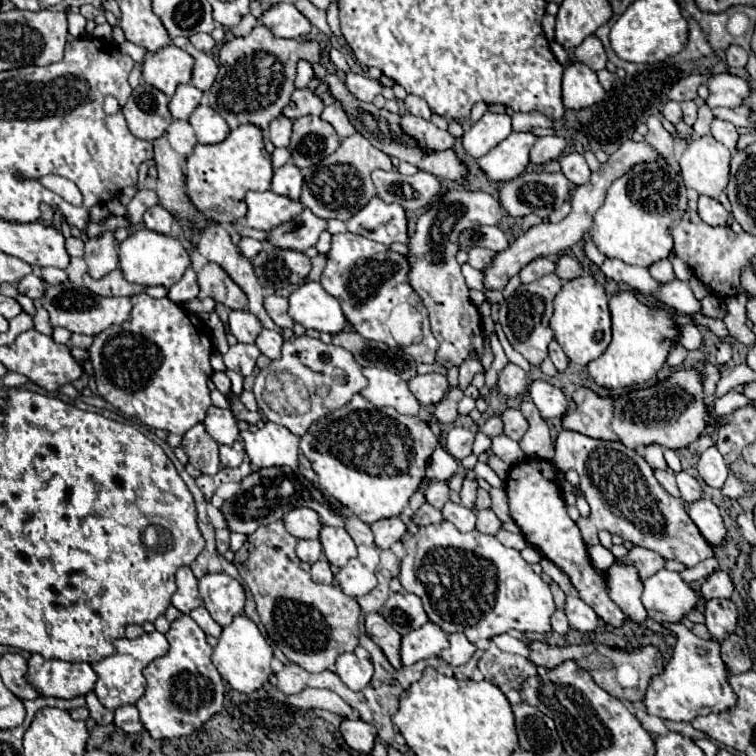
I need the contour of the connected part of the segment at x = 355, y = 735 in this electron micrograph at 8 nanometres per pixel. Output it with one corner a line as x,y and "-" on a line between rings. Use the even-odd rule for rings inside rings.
343,719
341,735
345,743
355,751
369,753
373,749
373,741
375,741
373,727
361,719

